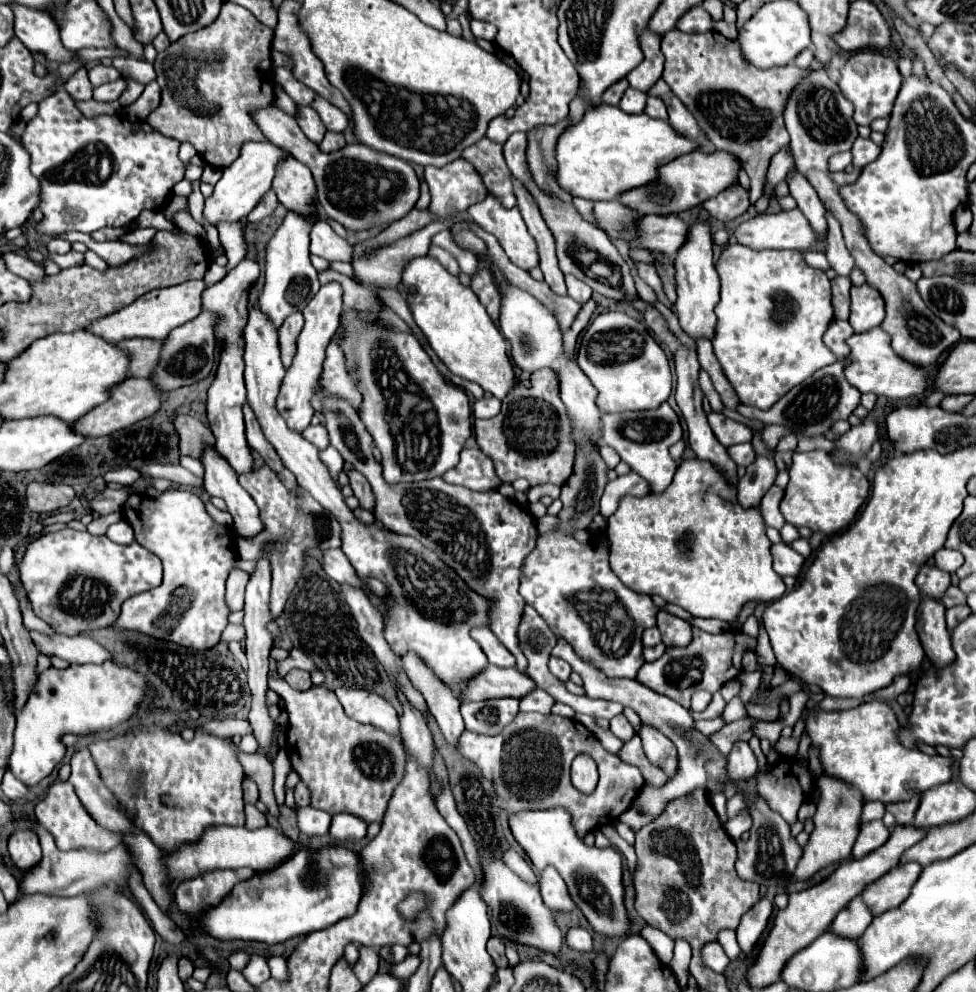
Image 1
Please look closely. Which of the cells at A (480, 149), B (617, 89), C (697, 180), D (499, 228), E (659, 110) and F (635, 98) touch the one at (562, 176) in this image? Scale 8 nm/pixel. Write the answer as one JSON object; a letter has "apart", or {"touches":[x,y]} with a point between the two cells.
{"A":"apart","B":{"touches":[609,103]},"C":{"touches":[657,173]},"D":"apart","E":{"touches":[654,117]},"F":{"touches":[628,113]}}

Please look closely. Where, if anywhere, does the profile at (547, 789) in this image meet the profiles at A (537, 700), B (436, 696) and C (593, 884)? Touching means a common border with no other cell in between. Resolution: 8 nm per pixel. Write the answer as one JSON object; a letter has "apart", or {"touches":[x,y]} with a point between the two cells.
{"A":{"touches":[535,711]},"B":{"touches":[460,739]},"C":{"touches":[550,809]}}

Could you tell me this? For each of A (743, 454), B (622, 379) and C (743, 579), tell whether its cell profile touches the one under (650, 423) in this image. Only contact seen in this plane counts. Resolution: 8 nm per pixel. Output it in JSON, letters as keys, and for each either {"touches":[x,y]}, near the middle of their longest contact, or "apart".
{"A":"apart","B":{"touches":[634,410]},"C":{"touches":[669,484]}}

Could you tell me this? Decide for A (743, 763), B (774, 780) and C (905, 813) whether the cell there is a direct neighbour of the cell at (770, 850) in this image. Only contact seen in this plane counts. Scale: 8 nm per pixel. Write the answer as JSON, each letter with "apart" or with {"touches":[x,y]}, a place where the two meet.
{"A":{"touches":[745,778]},"B":{"touches":[768,802]},"C":"apart"}

